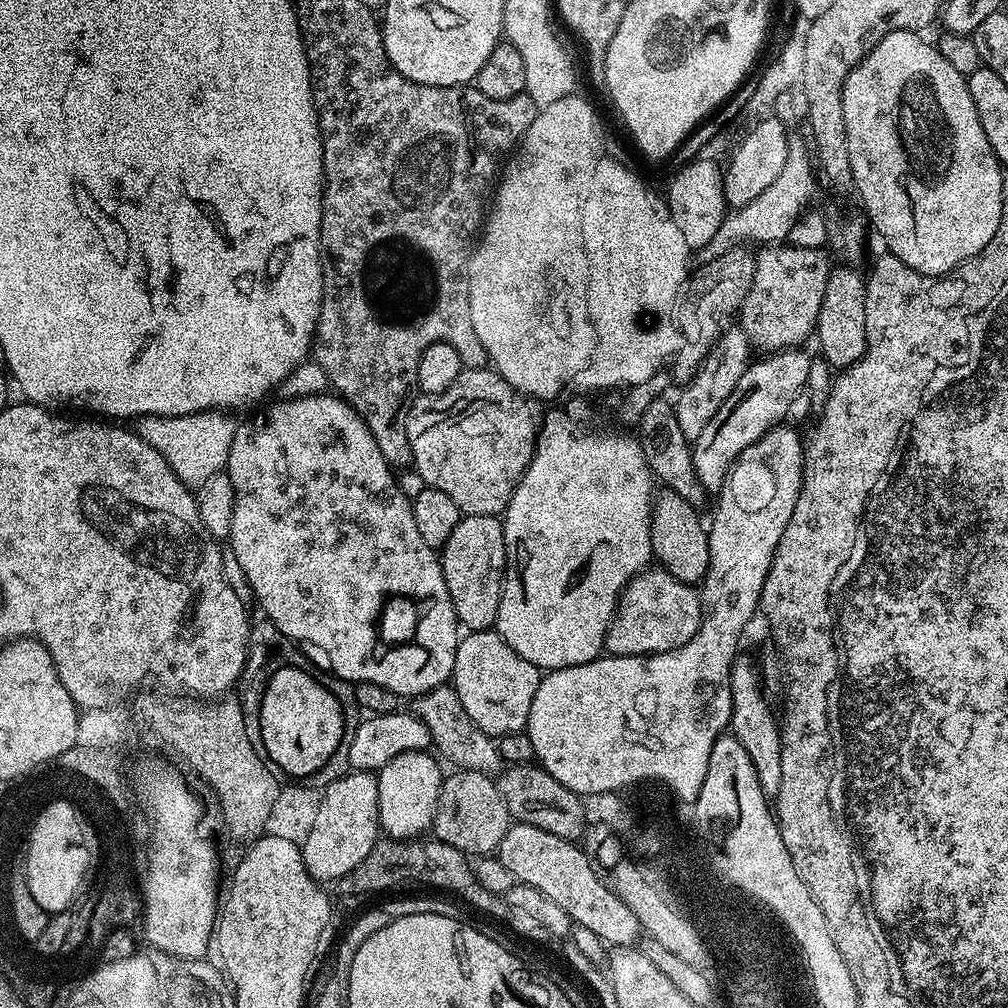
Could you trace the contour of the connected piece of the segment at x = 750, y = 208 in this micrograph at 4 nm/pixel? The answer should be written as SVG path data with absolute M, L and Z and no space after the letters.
M796 134L789 135L786 162L783 163L778 178L774 178L774 182L770 182L770 186L766 186L766 190L762 190L762 194L754 198L754 202L733 207L725 215L722 226L718 226L718 234L714 234L714 238L710 238L706 246L698 249L699 263L709 264L722 258L722 254L726 254L731 248L748 242L744 240L753 240L756 246L771 246L787 241L794 222L800 213L811 205L808 203L811 202L812 191L816 188L815 175L817 176L814 171L814 160L805 137L803 140Z

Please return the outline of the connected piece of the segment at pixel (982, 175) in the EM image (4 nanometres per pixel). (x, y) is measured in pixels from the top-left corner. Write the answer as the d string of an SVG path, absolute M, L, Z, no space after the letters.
M894 30L878 41L867 54L860 59L858 66L850 70L844 79L842 89L842 114L846 122L846 142L850 150L850 170L855 195L860 195L864 203L863 211L866 220L878 235L884 239L884 244L891 255L896 256L910 270L923 276L946 276L959 268L970 258L974 258L994 238L998 230L998 222L1002 218L1002 198L1006 195L1004 176L1000 159L990 150L990 142L986 142L986 134L982 131L982 122L978 122L978 110L974 110L974 101L970 98L970 90L965 76L958 74L946 58L937 50L935 43L930 39L923 40L919 31Z

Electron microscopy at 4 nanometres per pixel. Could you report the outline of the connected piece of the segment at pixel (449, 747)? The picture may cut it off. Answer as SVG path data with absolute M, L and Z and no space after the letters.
M451 686L435 688L424 696L415 697L414 704L416 704L414 705L416 717L422 722L426 722L426 726L430 730L435 751L445 761L448 759L453 764L451 766L453 769L489 774L501 771L502 761L497 741L493 737L487 736L472 721L470 714L466 714L455 688Z

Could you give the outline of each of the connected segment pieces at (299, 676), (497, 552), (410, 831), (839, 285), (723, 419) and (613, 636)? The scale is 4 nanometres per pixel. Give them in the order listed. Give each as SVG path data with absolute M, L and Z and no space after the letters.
M280 668L270 678L260 703L260 733L266 746L266 757L281 773L284 771L288 776L296 776L292 778L314 774L338 750L339 743L342 742L343 712L338 698L310 673L311 671L302 668Z
M461 515L458 526L454 526L454 534L450 534L444 544L440 565L457 621L468 632L486 632L495 625L504 589L505 563L506 542L501 517Z
M431 751L407 752L398 754L398 758L386 762L386 766L380 769L376 777L380 827L391 839L415 841L425 835L424 831L427 833L431 829L442 783L439 763L441 761Z
M840 267L844 268L829 271L814 329L814 340L820 343L819 355L832 370L849 368L866 350L866 276L863 271L851 272L851 267Z
M799 347L786 348L783 352L771 353L761 357L758 362L749 363L735 390L693 443L692 464L707 491L719 491L738 454L753 445L769 429L777 427L791 410L796 395L799 397L805 391L813 357L800 351Z
M652 566L632 577L631 582L622 589L616 616L608 627L606 648L614 656L650 656L653 652L673 652L694 638L701 619L699 591L693 585L674 578L663 567Z

